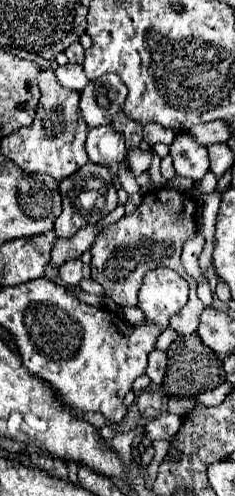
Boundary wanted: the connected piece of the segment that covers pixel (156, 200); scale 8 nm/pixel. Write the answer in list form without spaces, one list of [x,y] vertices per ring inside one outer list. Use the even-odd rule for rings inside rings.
[[[152,189],[142,197],[142,205],[132,213],[124,215],[118,223],[106,227],[106,231],[92,245],[92,279],[104,287],[104,295],[110,297],[120,307],[136,307],[138,291],[142,285],[142,277],[148,269],[168,267],[178,271],[187,279],[190,287],[190,299],[176,315],[170,317],[170,329],[180,335],[192,335],[198,329],[200,313],[204,311],[202,301],[196,295],[196,281],[187,276],[180,255],[182,247],[188,239],[194,237],[196,231],[196,213],[198,203],[190,195],[174,189]]]

